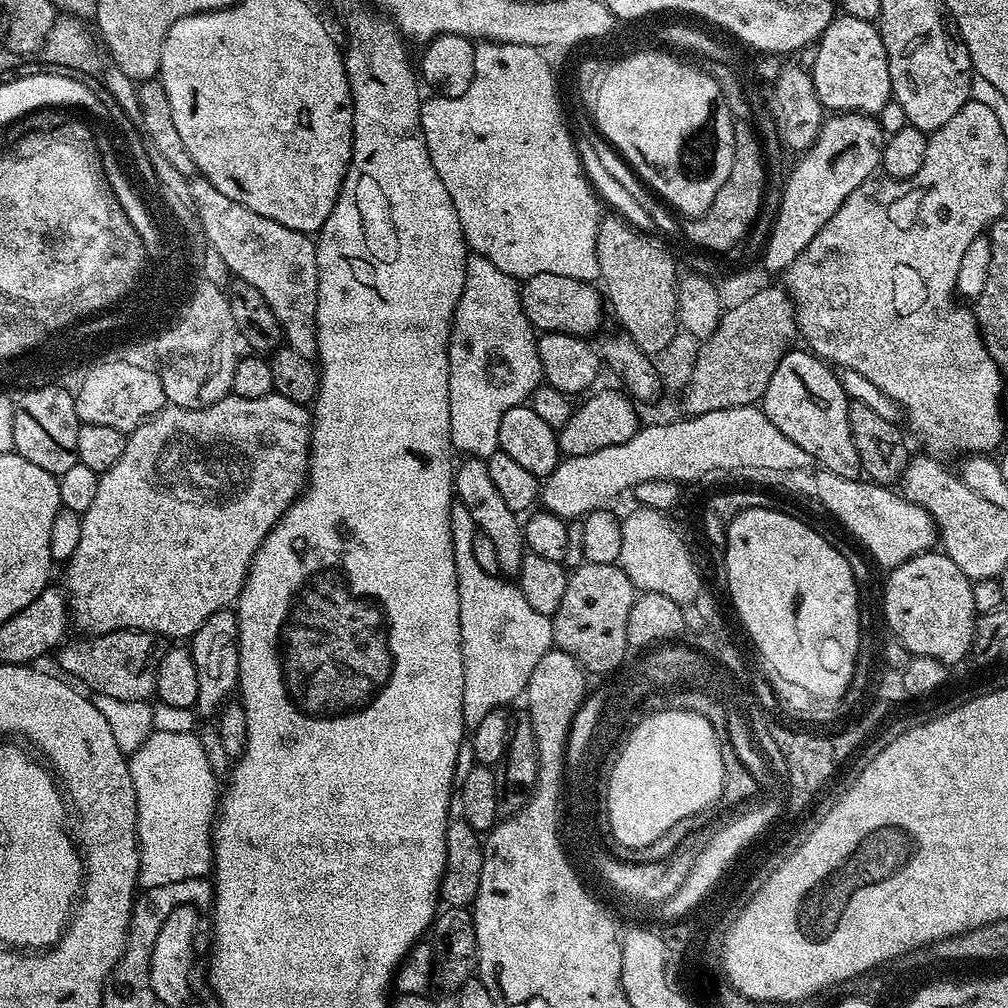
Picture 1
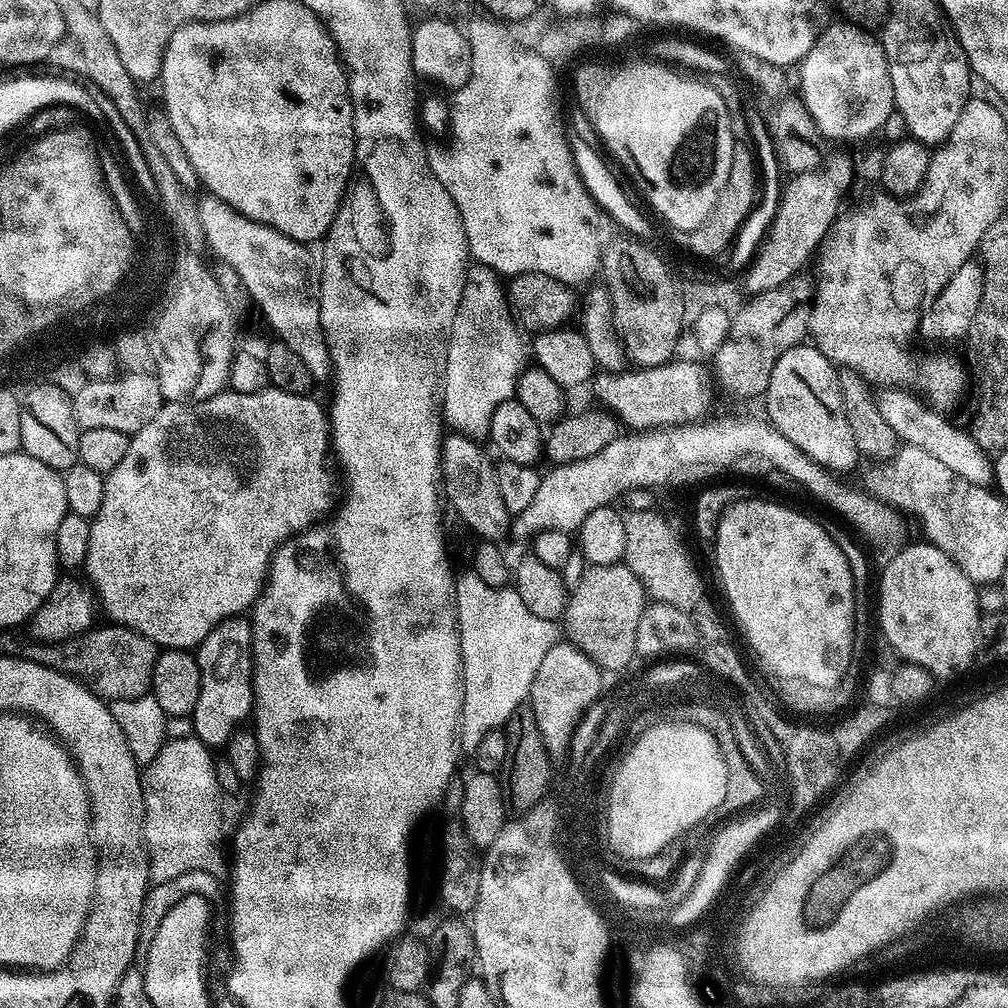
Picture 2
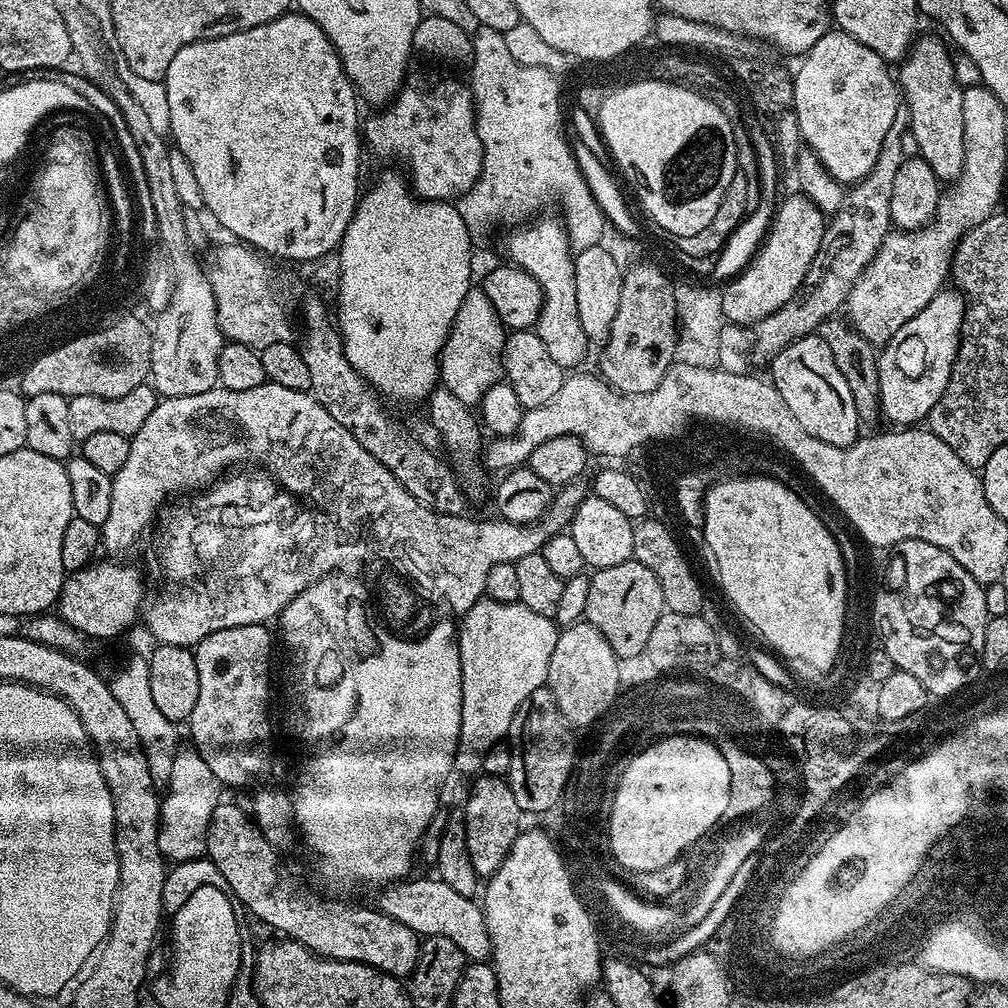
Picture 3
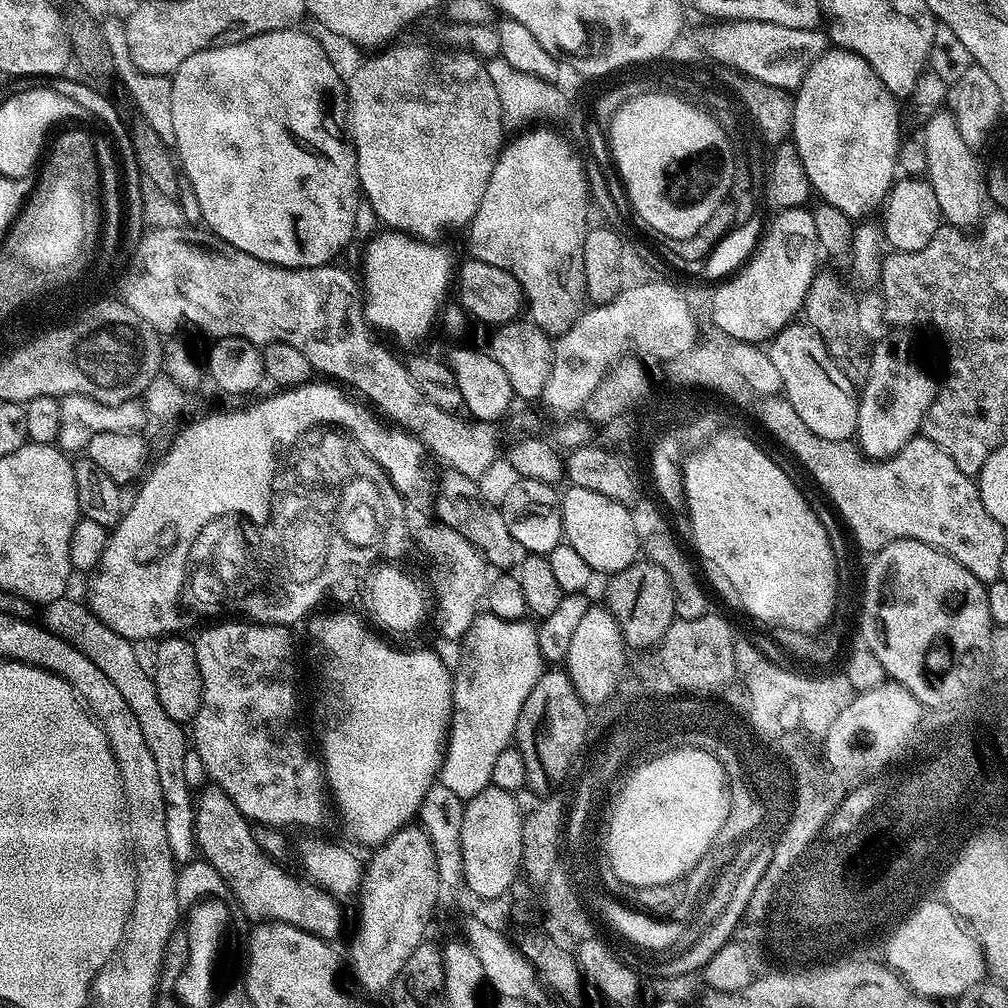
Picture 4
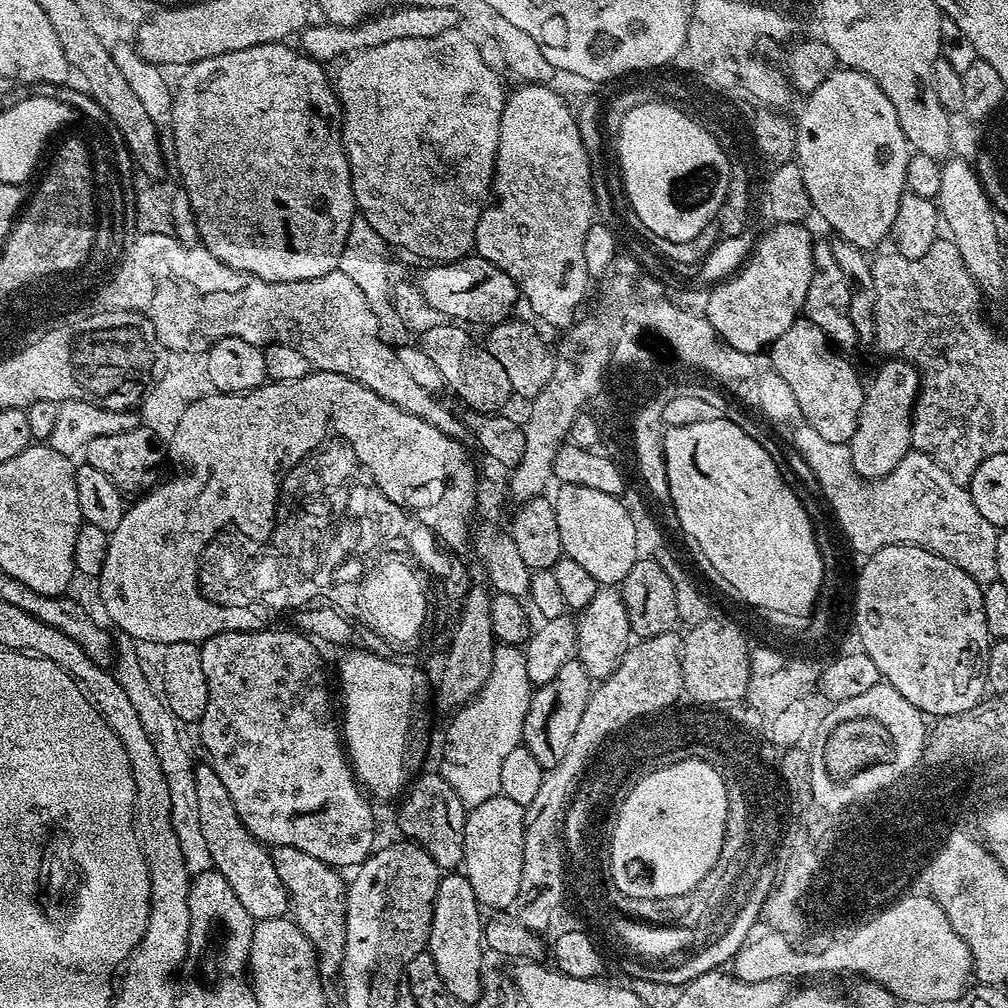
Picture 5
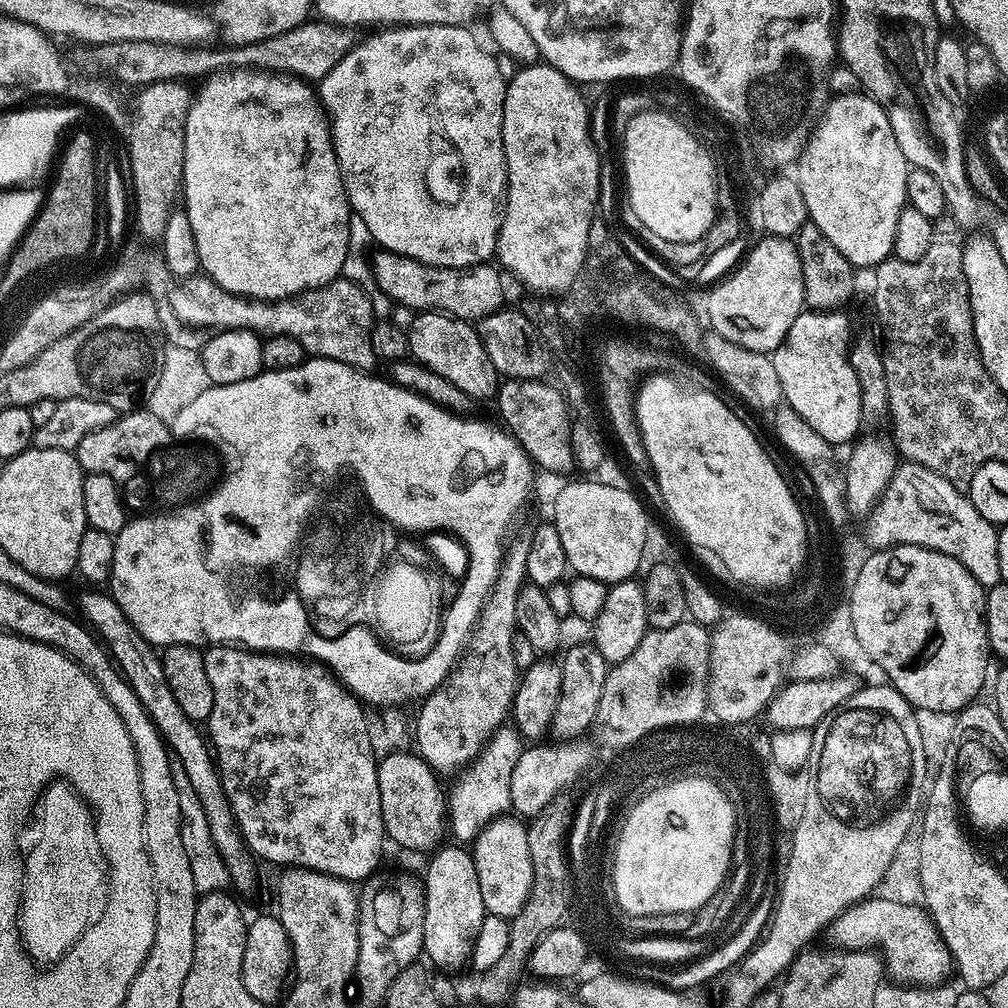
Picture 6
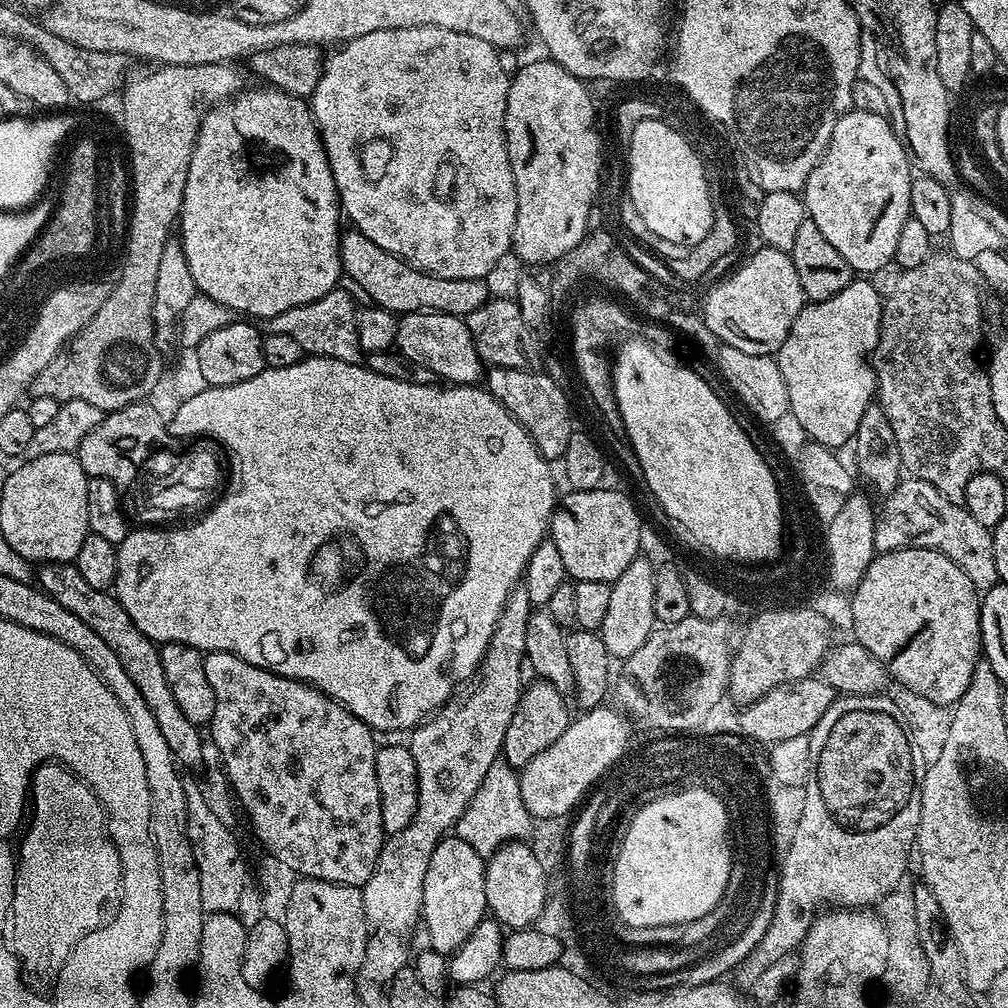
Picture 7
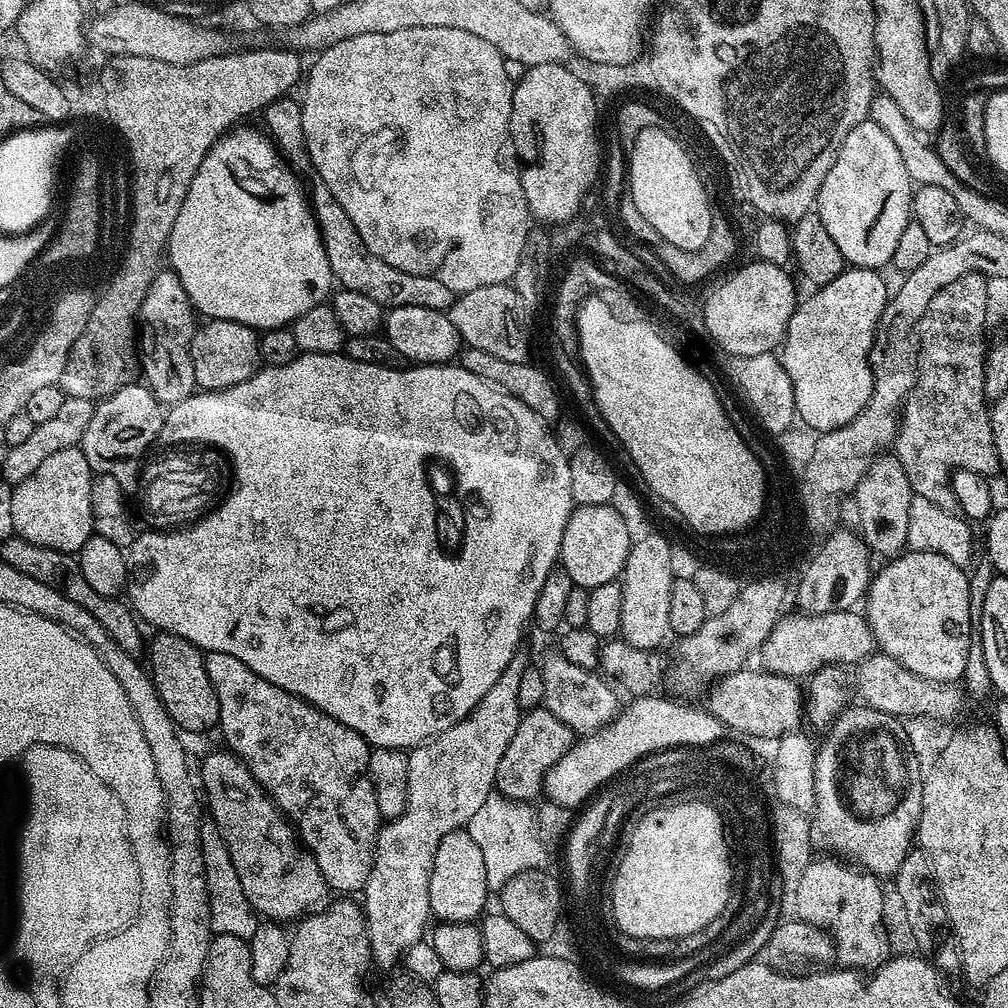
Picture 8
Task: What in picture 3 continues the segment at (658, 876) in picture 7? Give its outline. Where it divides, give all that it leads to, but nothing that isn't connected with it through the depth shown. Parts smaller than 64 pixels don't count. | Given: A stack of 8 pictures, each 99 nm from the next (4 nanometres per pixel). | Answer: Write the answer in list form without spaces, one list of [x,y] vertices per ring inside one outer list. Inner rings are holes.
[[[666,735],[660,738],[656,745],[650,745],[635,753],[616,785],[613,794],[612,813],[609,814],[608,822],[608,846],[611,859],[613,856],[622,867],[628,868],[629,873],[641,872],[642,870],[658,870],[662,866],[672,864],[685,855],[684,851],[691,844],[698,843],[716,823],[720,824],[723,821],[728,801],[730,801],[730,766],[726,766],[726,759],[722,758],[716,744],[711,740],[701,739],[697,735]]]

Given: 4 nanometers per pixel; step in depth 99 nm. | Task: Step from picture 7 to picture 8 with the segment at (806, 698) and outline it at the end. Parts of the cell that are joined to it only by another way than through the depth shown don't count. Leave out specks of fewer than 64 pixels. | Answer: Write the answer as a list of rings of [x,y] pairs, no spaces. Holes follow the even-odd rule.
[[[741,670],[728,673],[707,689],[707,711],[720,719],[725,729],[745,732],[748,736],[779,738],[801,727],[806,712],[806,696],[795,679],[777,672]]]

